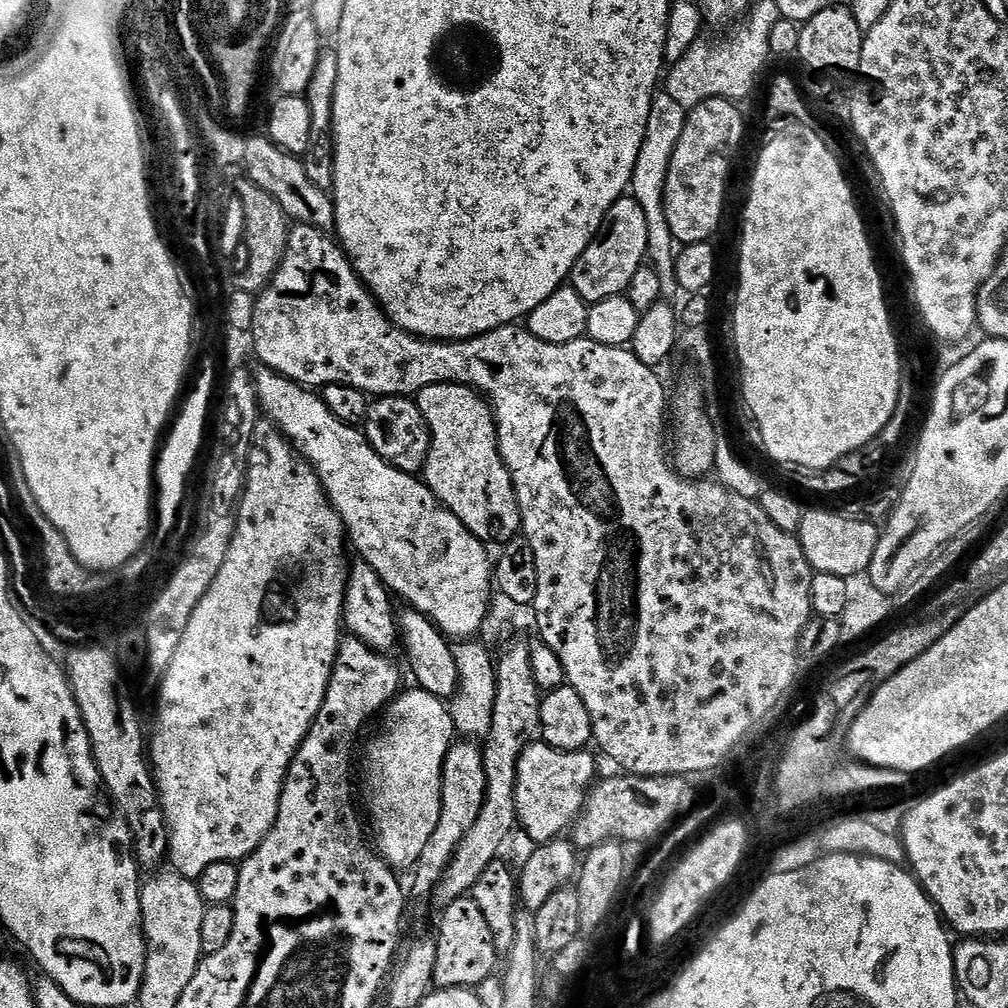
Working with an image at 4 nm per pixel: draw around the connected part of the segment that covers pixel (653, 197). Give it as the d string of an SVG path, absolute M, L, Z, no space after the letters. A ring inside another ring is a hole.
M657 91L652 97L650 117L647 118L646 130L643 134L643 142L638 158L635 160L635 168L629 184L630 194L635 198L643 213L646 214L649 265L658 274L659 292L663 292L664 284L676 277L676 243L670 234L669 223L666 222L664 210L665 178L669 170L669 160L673 156L674 146L678 138L682 136L685 128L687 109L678 105L668 91Z

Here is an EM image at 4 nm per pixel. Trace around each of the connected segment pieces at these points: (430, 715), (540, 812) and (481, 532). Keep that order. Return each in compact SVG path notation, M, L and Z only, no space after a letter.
M416 686L413 692L401 691L382 720L388 725L364 752L364 800L376 827L379 855L393 869L411 869L439 824L443 764L454 743L451 714L445 701Z
M533 742L524 749L516 771L516 819L533 845L549 844L575 824L588 789L598 776L596 760L590 753L563 752L543 742Z
M465 384L426 386L416 393L414 399L426 418L428 433L432 435L432 445L422 469L422 479L429 490L485 546L503 546L517 539L522 532L520 507L508 468L500 456L500 442L496 438L496 421L492 419L491 404L475 388L468 388Z

